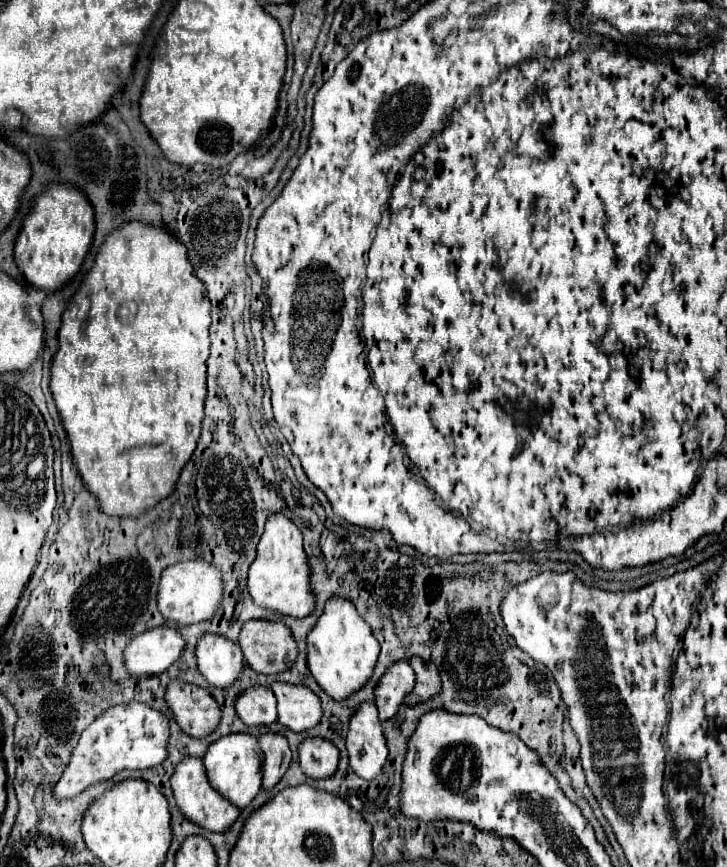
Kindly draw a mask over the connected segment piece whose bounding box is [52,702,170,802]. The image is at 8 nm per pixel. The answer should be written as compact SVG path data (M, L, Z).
M126 702L106 710L82 732L60 780L52 790L52 798L56 802L70 800L84 788L112 778L120 770L146 770L158 766L166 758L168 734L168 720L158 710L152 710L142 702Z

